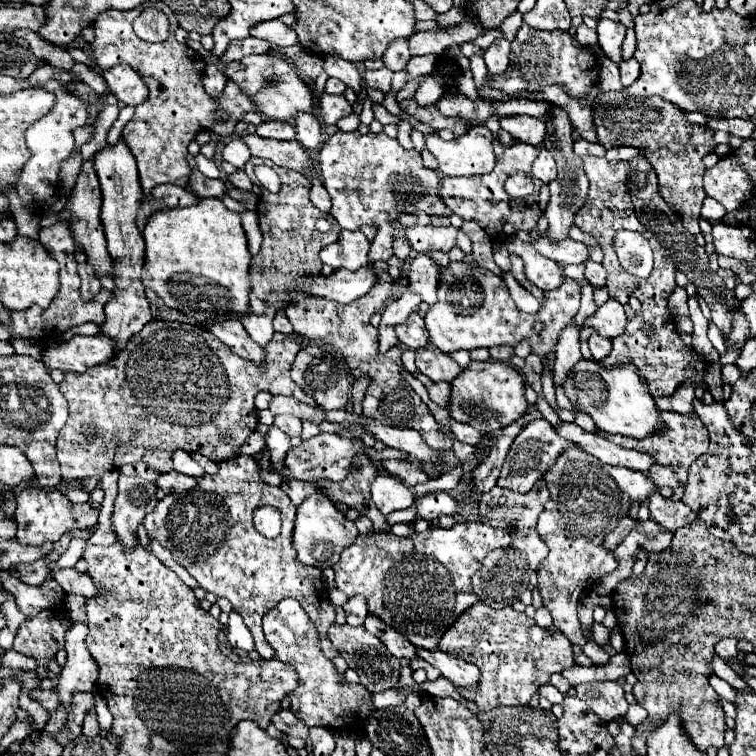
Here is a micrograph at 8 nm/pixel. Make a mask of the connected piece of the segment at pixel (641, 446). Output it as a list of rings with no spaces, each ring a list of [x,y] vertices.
[[[665,411],[665,413],[661,413],[661,417],[663,417],[667,429],[661,431],[661,433],[657,433],[657,435],[649,435],[649,437],[645,437],[643,441],[625,439],[623,435],[607,435],[607,439],[613,441],[613,443],[619,443],[621,447],[629,447],[629,449],[637,449],[637,451],[651,453],[651,455],[657,459],[657,463],[661,463],[661,465],[671,465],[673,471],[675,471],[675,475],[679,477],[681,485],[685,485],[689,465],[697,459],[697,455],[703,455],[703,453],[707,451],[707,447],[709,447],[707,429],[705,429],[705,425],[701,423],[701,419],[699,419],[697,415],[685,417],[685,415],[677,415],[677,413]]]

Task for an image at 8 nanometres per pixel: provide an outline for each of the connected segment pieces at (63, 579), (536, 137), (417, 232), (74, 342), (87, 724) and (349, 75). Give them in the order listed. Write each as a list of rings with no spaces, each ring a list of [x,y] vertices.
[[[49,563],[49,571],[67,593],[79,593],[85,595],[87,599],[91,599],[93,595],[101,595],[89,573],[79,573],[77,569],[59,569],[57,563]]]
[[[505,117],[499,119],[501,129],[511,133],[517,141],[539,147],[545,139],[545,125],[533,117]]]
[[[413,227],[413,229],[405,229],[407,239],[411,243],[411,247],[417,253],[435,253],[435,251],[443,251],[449,253],[455,247],[455,239],[457,239],[457,229],[455,227]]]
[[[75,335],[71,341],[53,345],[43,351],[43,363],[47,369],[61,369],[83,373],[99,363],[107,363],[115,353],[115,343],[107,335],[83,337]]]
[[[89,711],[85,715],[85,721],[83,721],[83,735],[87,737],[95,737],[99,733],[99,723],[97,723],[97,715],[95,711]]]
[[[325,55],[323,57],[323,67],[325,67],[329,77],[341,79],[355,93],[359,93],[359,89],[361,89],[361,75],[359,75],[359,71],[357,71],[357,67],[353,63],[349,63],[347,59],[341,59],[339,55]]]

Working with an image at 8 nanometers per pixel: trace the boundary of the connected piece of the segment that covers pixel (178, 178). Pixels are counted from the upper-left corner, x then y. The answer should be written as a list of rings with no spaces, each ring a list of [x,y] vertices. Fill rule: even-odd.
[[[149,1],[151,5],[141,5],[131,11],[105,11],[101,13],[95,23],[95,49],[96,64],[102,71],[113,67],[117,63],[127,63],[133,69],[137,69],[143,75],[143,81],[149,87],[149,97],[145,103],[135,107],[133,119],[123,129],[123,139],[127,141],[129,149],[133,151],[137,159],[139,179],[143,181],[143,189],[151,191],[153,187],[161,183],[175,183],[175,185],[187,185],[191,167],[187,165],[187,145],[199,131],[215,129],[221,137],[227,137],[233,133],[237,121],[243,113],[255,111],[253,101],[241,93],[241,89],[227,81],[223,95],[219,99],[213,99],[203,89],[203,73],[205,73],[205,61],[187,45],[181,45],[175,41],[173,33],[177,31],[177,19],[173,11],[163,1]],[[147,9],[159,9],[169,17],[169,37],[159,43],[143,41],[133,31],[133,21]],[[217,109],[223,109],[231,119],[225,119],[223,123],[213,121],[213,113]]]

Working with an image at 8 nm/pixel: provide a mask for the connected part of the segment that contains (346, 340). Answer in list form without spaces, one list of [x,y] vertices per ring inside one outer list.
[[[381,279],[379,285],[375,285],[367,295],[363,295],[361,299],[349,303],[349,305],[339,305],[333,303],[329,299],[303,299],[295,305],[289,305],[285,309],[287,319],[293,325],[293,331],[297,335],[301,335],[307,341],[313,341],[315,345],[331,345],[335,351],[339,351],[349,367],[349,373],[353,379],[359,377],[369,377],[371,383],[365,391],[363,397],[363,415],[377,419],[385,425],[393,425],[393,421],[397,421],[399,427],[413,427],[421,433],[423,441],[439,451],[449,451],[452,449],[453,440],[445,437],[439,431],[439,425],[435,421],[435,417],[429,413],[427,405],[421,401],[421,397],[401,379],[401,365],[399,365],[399,357],[401,357],[401,349],[399,347],[391,347],[387,353],[379,353],[379,333],[377,329],[369,323],[369,315],[373,315],[375,311],[379,311],[391,293],[393,287],[393,279]]]

